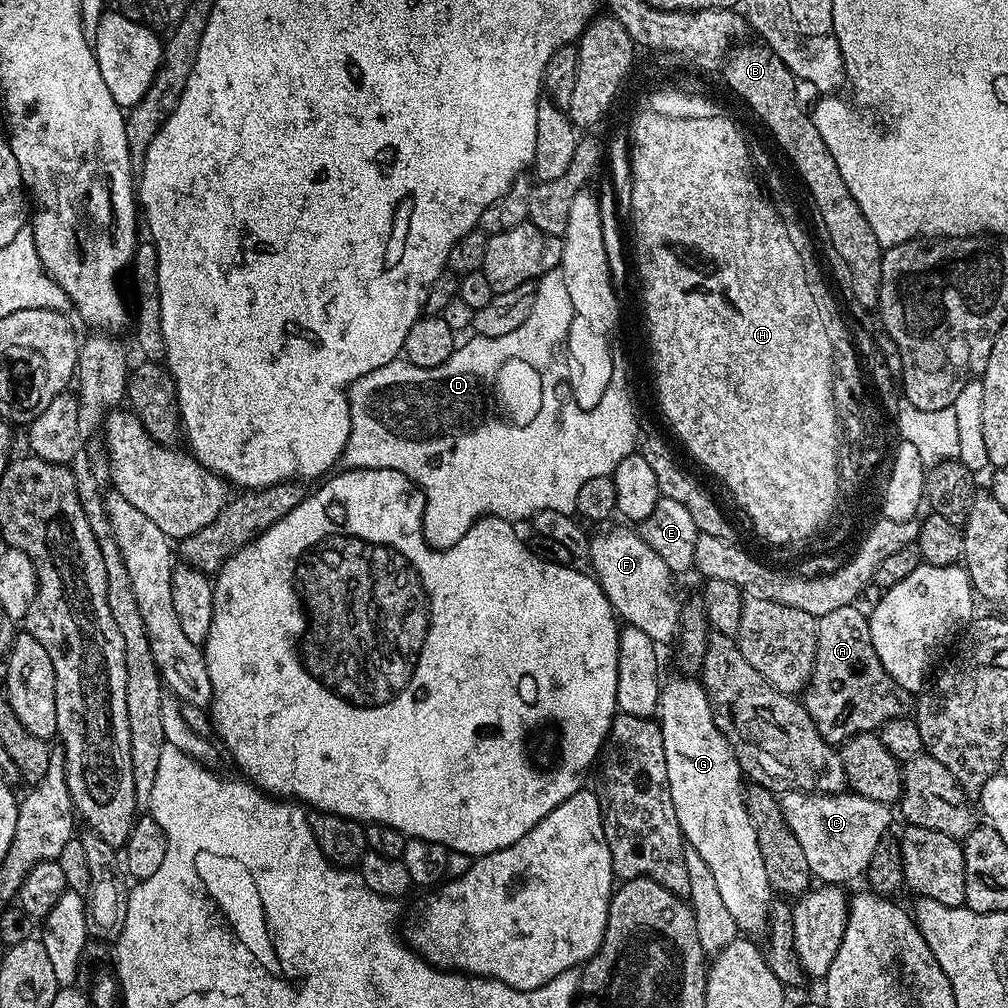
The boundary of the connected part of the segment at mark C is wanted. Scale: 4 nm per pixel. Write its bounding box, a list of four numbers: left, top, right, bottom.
[779,792,893,886]

